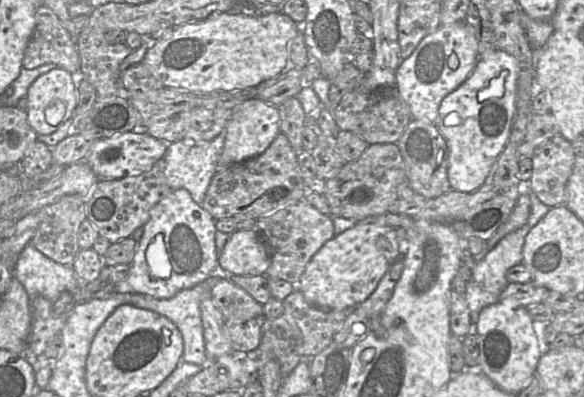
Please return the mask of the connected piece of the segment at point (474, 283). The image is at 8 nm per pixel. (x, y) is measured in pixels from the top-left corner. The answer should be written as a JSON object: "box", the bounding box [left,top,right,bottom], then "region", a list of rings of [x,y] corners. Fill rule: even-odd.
{"box":[464,181,550,331],"region":[[[520,181],[520,194],[521,193],[529,193],[530,195],[531,211],[528,221],[521,228],[504,236],[492,250],[490,250],[481,260],[477,261],[472,270],[472,278],[467,282],[467,289],[464,297],[470,309],[473,331],[480,312],[485,307],[499,302],[500,295],[508,284],[506,278],[507,272],[523,260],[523,247],[526,236],[550,209],[531,191],[529,183],[522,183]]]}

